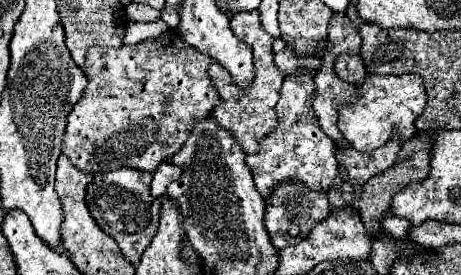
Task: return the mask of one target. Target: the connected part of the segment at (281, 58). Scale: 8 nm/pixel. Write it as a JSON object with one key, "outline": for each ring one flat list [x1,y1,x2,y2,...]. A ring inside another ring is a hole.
{"outline":[[287,45,285,49,281,49,281,51,277,51,275,53,275,67,287,77,287,75,291,75,297,67,299,67,299,57,295,57,295,49,291,47,291,45]]}

